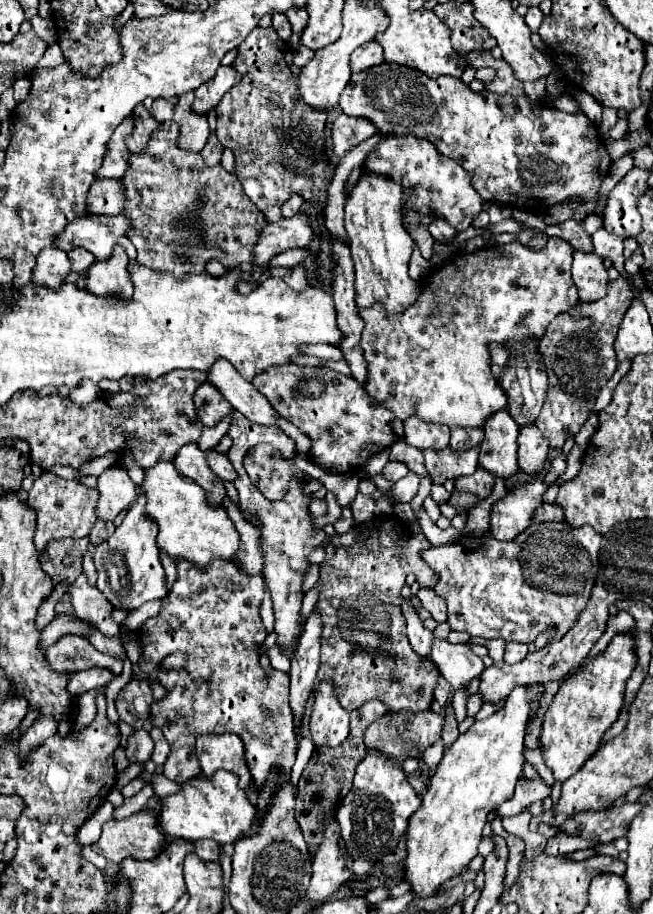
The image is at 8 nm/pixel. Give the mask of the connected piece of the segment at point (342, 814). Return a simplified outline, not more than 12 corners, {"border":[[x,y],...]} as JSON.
{"border":[[385,755],[357,765],[335,817],[351,857],[395,851],[421,797]]}

